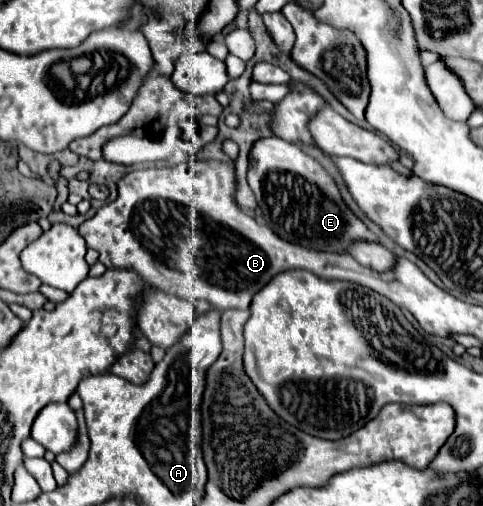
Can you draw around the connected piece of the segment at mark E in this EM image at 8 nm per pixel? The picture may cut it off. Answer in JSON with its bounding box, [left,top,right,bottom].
[247,138,377,252]

